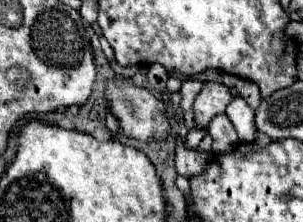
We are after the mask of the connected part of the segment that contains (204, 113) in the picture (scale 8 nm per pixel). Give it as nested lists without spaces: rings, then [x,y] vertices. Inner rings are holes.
[[[206,82],[198,98],[194,100],[194,126],[206,128],[214,116],[224,114],[230,100],[232,100],[232,94],[224,84]]]

